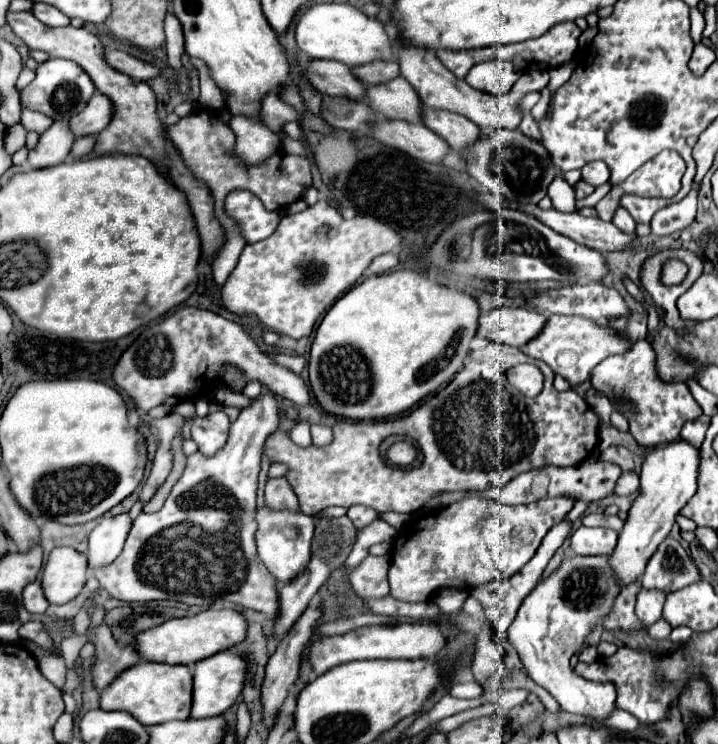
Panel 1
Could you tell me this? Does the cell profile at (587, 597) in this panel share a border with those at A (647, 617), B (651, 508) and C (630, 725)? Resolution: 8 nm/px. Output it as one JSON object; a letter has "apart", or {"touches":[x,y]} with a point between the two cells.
{"A":"apart","B":{"touches":[614,572]},"C":{"touches":[607,717]}}

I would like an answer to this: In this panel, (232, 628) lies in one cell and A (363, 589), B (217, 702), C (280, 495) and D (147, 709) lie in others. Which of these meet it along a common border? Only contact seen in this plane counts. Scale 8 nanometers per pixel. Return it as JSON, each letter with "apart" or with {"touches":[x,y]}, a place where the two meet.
{"A":"apart","B":{"touches":[211,655]},"C":"apart","D":{"touches":[166,662]}}

